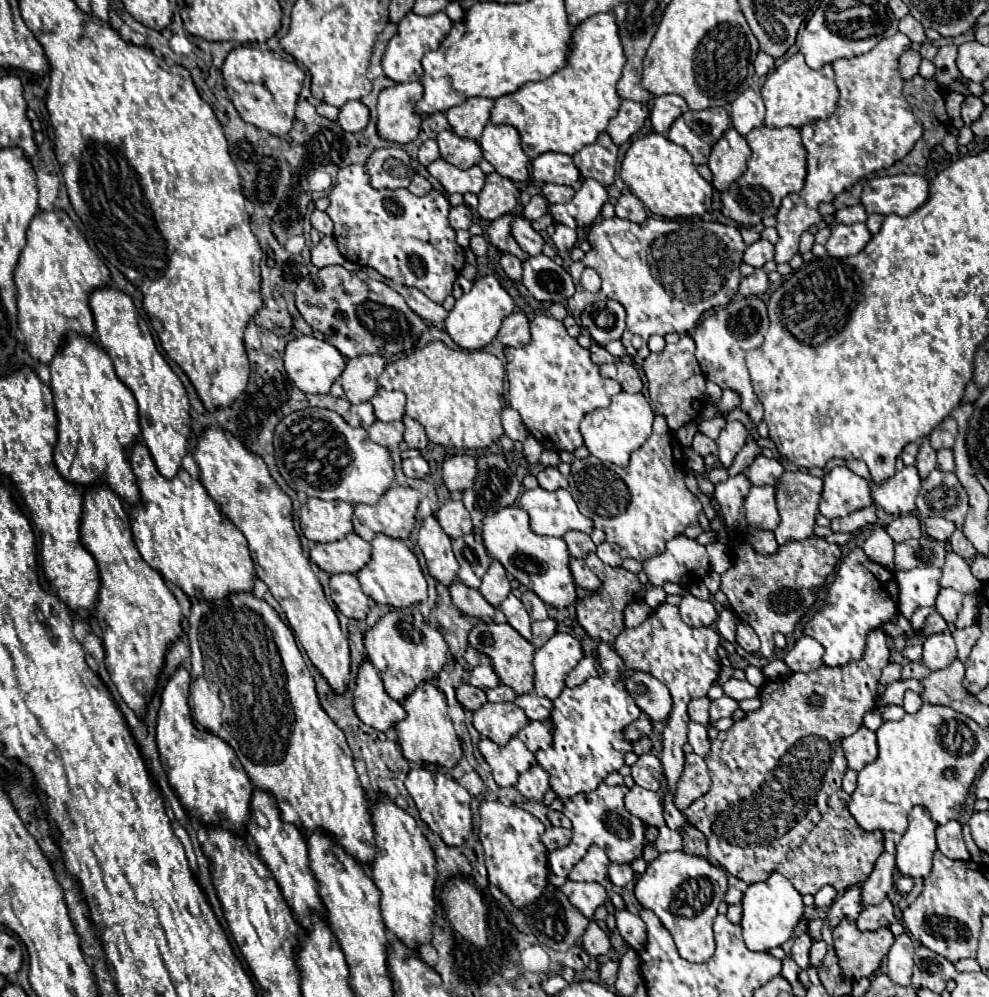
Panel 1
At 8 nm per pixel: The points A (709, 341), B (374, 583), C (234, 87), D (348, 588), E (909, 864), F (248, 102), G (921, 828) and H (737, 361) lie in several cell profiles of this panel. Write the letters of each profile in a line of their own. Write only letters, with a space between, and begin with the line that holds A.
A H
B
C F
D
E G

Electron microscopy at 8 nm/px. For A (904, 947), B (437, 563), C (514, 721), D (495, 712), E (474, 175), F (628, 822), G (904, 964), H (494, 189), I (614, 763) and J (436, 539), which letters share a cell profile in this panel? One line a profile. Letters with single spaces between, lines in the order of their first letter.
A G
B J
C D
E
F
H
I

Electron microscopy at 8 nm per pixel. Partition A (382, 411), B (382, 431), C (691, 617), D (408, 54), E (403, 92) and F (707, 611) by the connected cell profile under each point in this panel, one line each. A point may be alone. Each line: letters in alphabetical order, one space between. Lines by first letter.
A
B
C F
D
E

